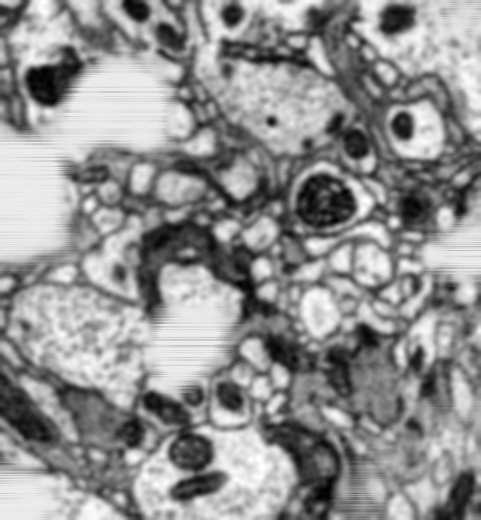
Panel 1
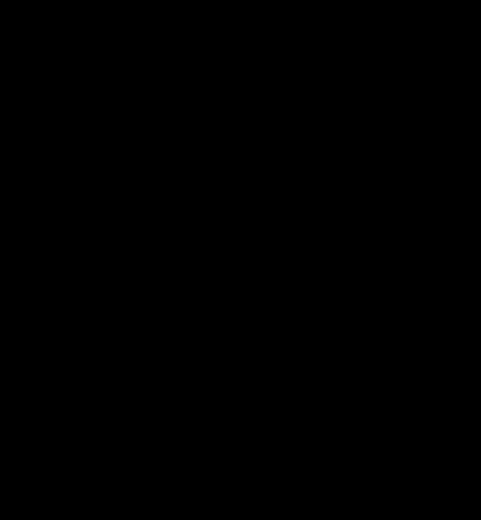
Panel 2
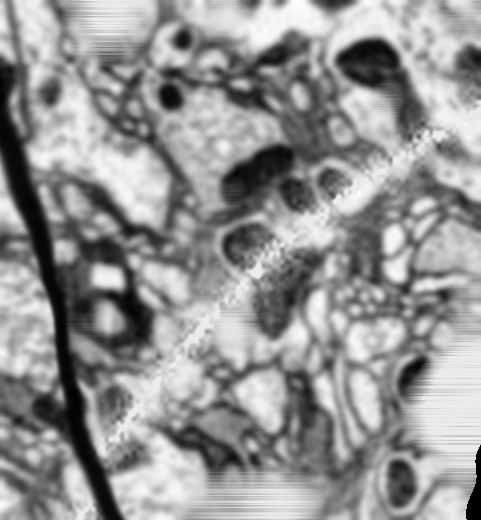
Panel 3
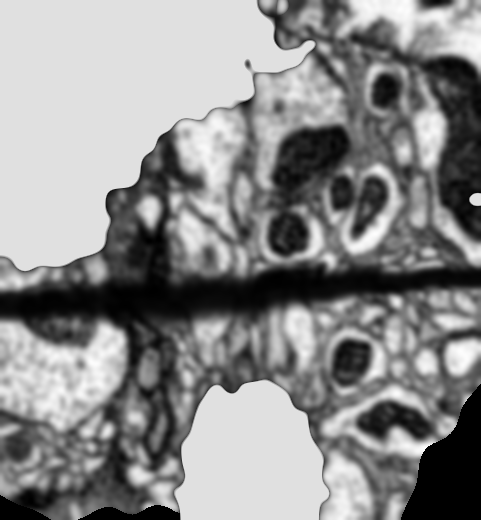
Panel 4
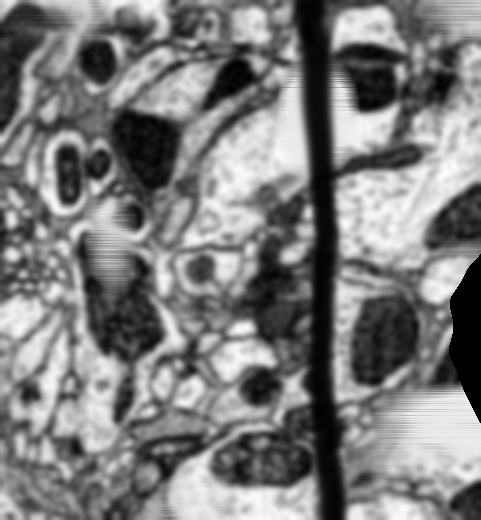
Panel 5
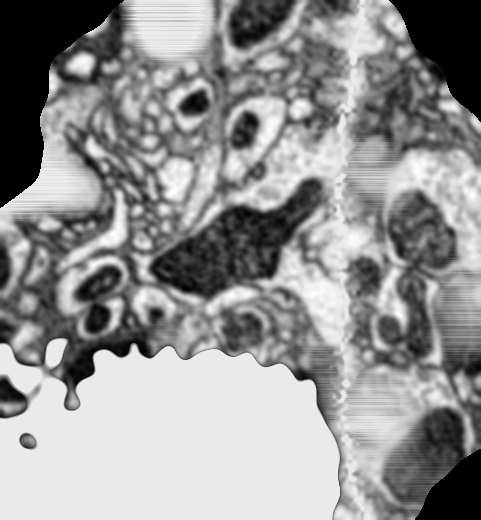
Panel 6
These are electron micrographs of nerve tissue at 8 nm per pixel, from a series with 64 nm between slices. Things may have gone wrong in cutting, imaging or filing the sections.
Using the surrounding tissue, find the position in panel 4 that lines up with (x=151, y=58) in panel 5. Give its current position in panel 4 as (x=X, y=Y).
(x=341, y=61)

